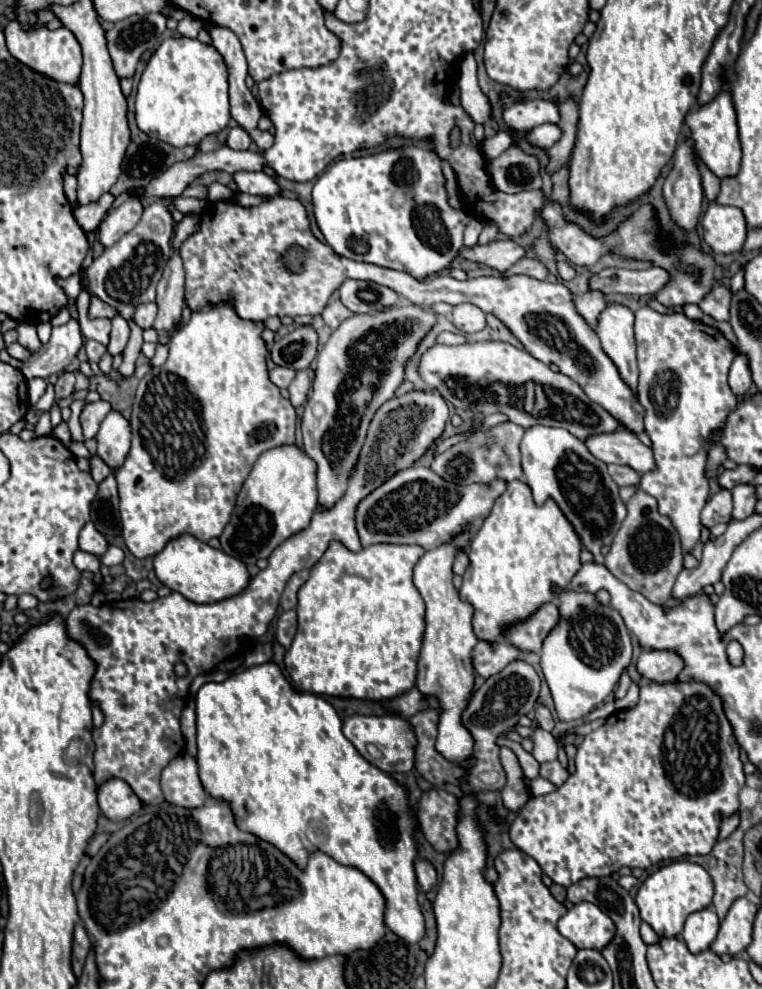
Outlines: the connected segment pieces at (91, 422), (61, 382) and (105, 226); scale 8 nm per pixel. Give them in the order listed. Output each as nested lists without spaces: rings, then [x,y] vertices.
[[[97,400],[97,402],[89,402],[85,404],[83,412],[81,412],[81,426],[83,426],[83,436],[85,440],[89,438],[95,438],[103,418],[107,416],[107,412],[111,410],[111,404],[105,402],[105,400]]]
[[[64,372],[54,385],[55,396],[57,400],[54,400],[54,407],[57,407],[59,399],[68,397],[73,394],[75,385],[75,374],[72,372]]]
[[[137,196],[125,200],[119,208],[115,208],[99,226],[99,240],[101,244],[107,248],[107,246],[113,246],[125,232],[129,232],[137,220],[141,218],[141,212],[143,212],[143,206],[141,206],[141,200]]]

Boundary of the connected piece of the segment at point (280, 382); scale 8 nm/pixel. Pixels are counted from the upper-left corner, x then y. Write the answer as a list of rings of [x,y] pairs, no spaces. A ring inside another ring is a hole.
[[[275,366],[275,368],[269,370],[269,378],[271,378],[271,382],[273,382],[275,386],[279,386],[279,388],[287,388],[287,386],[291,384],[293,376],[295,376],[295,370],[291,370],[291,368]]]

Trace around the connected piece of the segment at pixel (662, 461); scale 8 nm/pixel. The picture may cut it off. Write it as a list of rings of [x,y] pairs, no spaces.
[[[647,306],[635,312],[635,342],[637,342],[637,364],[639,384],[637,396],[645,408],[645,432],[653,440],[653,454],[657,470],[641,476],[639,488],[651,494],[659,502],[659,512],[673,520],[683,544],[683,552],[689,552],[701,534],[701,508],[709,496],[709,480],[705,476],[707,450],[713,446],[713,430],[723,428],[725,418],[737,406],[737,396],[731,392],[727,376],[733,362],[735,346],[713,326],[687,318],[683,312],[659,314]]]

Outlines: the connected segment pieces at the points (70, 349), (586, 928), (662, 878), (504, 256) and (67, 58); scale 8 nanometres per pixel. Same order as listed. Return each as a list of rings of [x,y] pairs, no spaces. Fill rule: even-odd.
[[[69,320],[63,326],[53,328],[51,340],[39,348],[27,362],[23,362],[21,372],[27,380],[49,378],[62,372],[76,358],[81,346],[81,330],[77,320]]]
[[[581,902],[567,910],[557,924],[559,932],[569,938],[577,948],[601,950],[613,938],[615,926],[595,904]]]
[[[671,862],[657,872],[653,872],[639,888],[635,896],[635,904],[639,908],[641,918],[657,932],[657,936],[673,938],[683,930],[685,918],[691,912],[703,910],[711,904],[713,898],[713,882],[707,870],[695,862]]]
[[[495,240],[495,242],[487,242],[487,244],[475,244],[473,248],[463,246],[459,250],[459,256],[469,262],[485,264],[485,266],[491,266],[499,272],[505,272],[519,258],[525,256],[525,250],[513,240]]]
[[[9,20],[3,32],[7,38],[7,48],[17,60],[29,64],[29,68],[33,68],[35,72],[45,72],[45,76],[53,76],[53,80],[77,84],[81,74],[81,46],[71,30],[67,30],[65,26],[57,30],[49,30],[47,24],[41,22],[23,28],[19,20]]]

